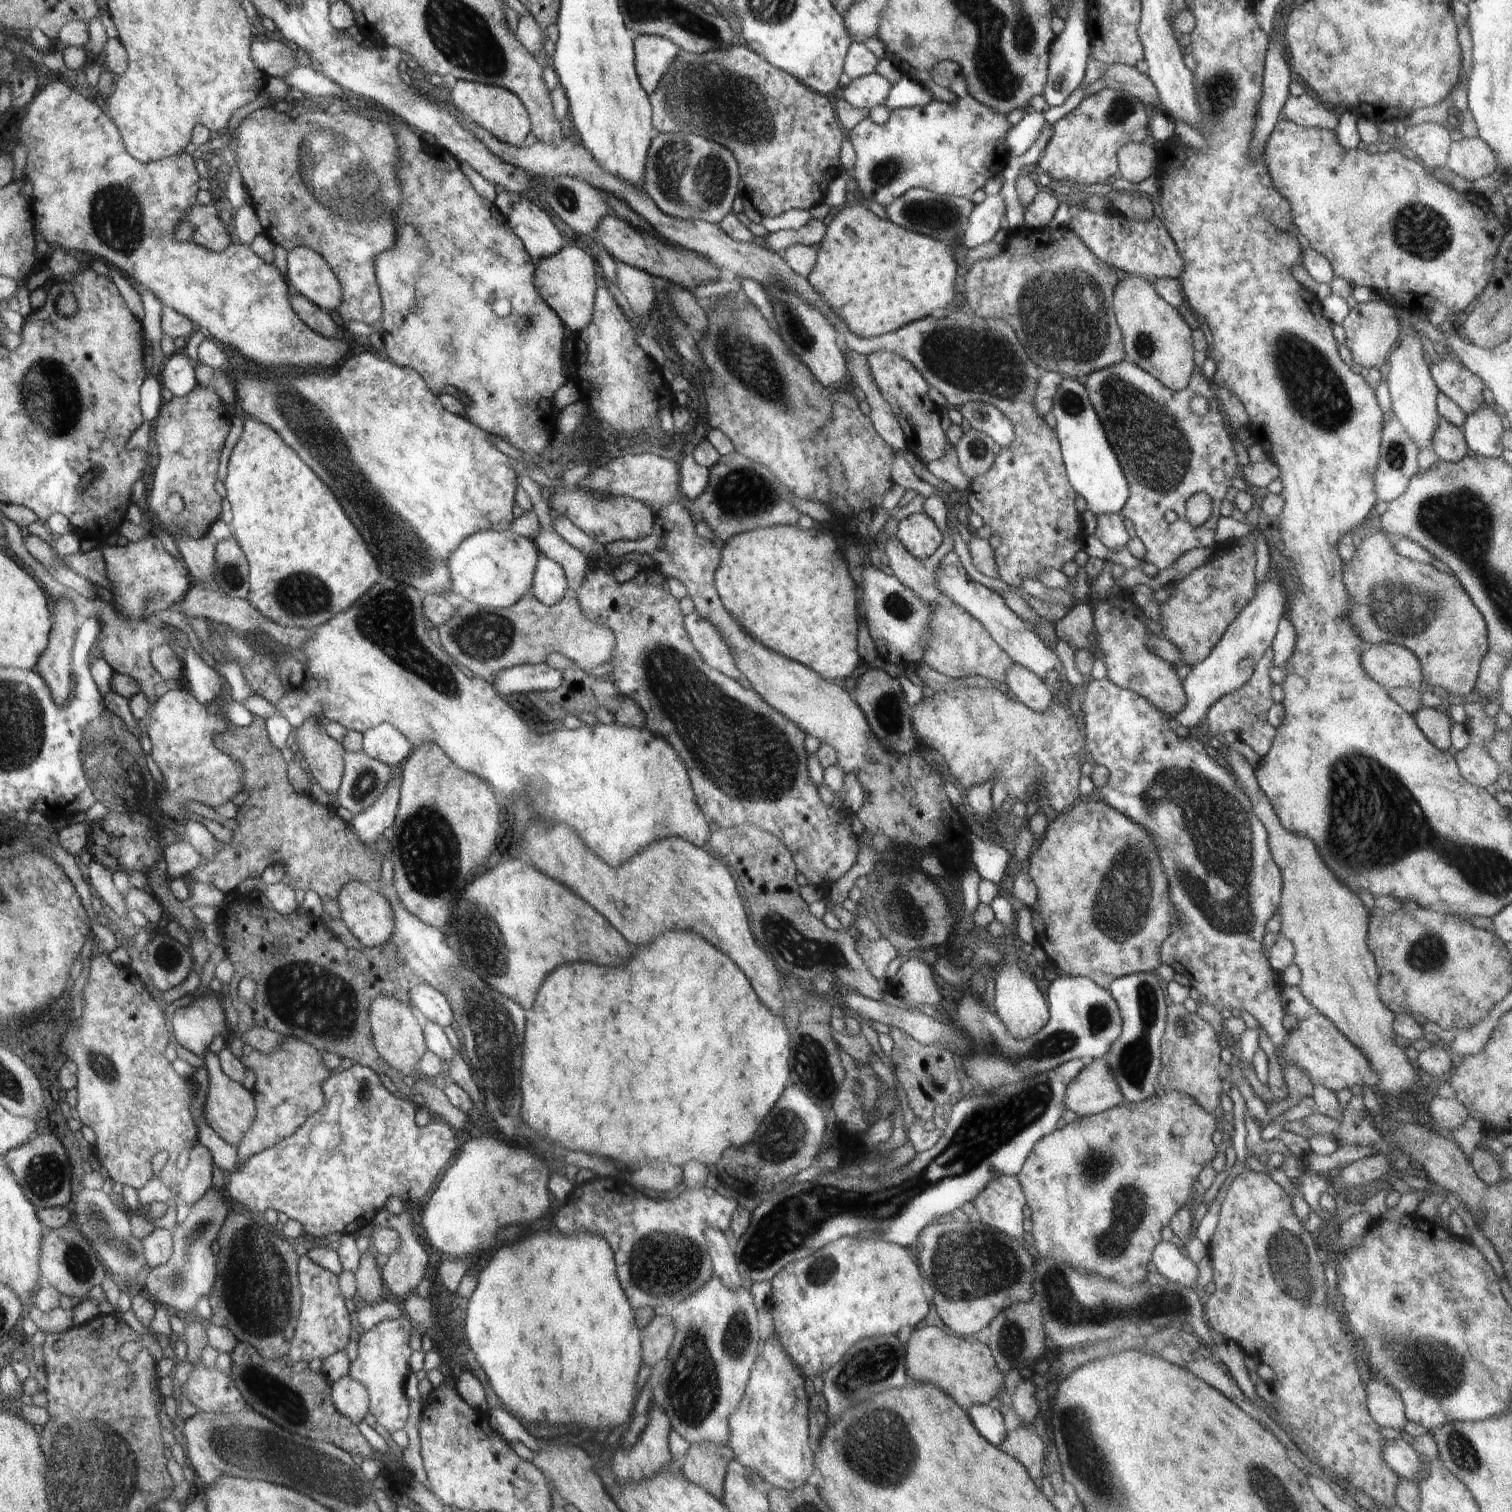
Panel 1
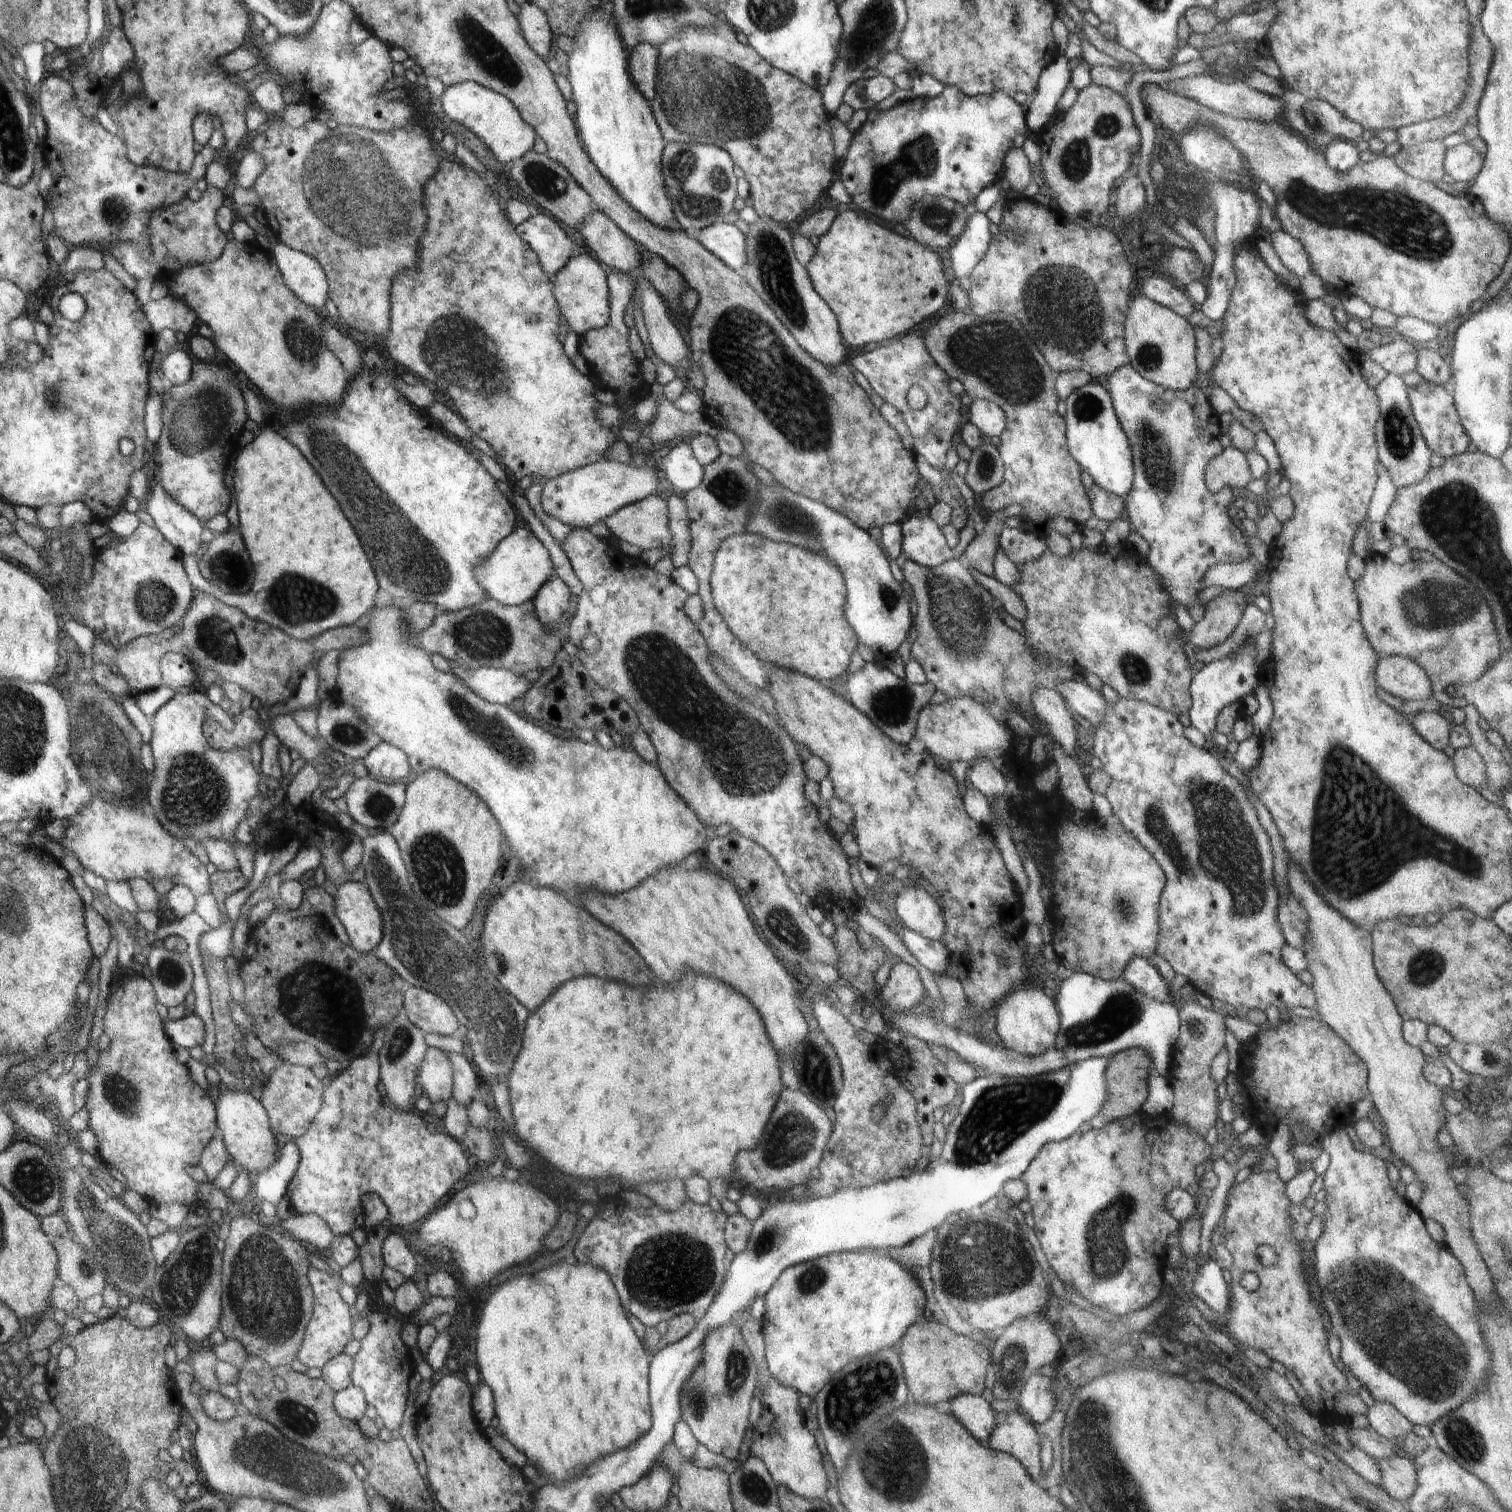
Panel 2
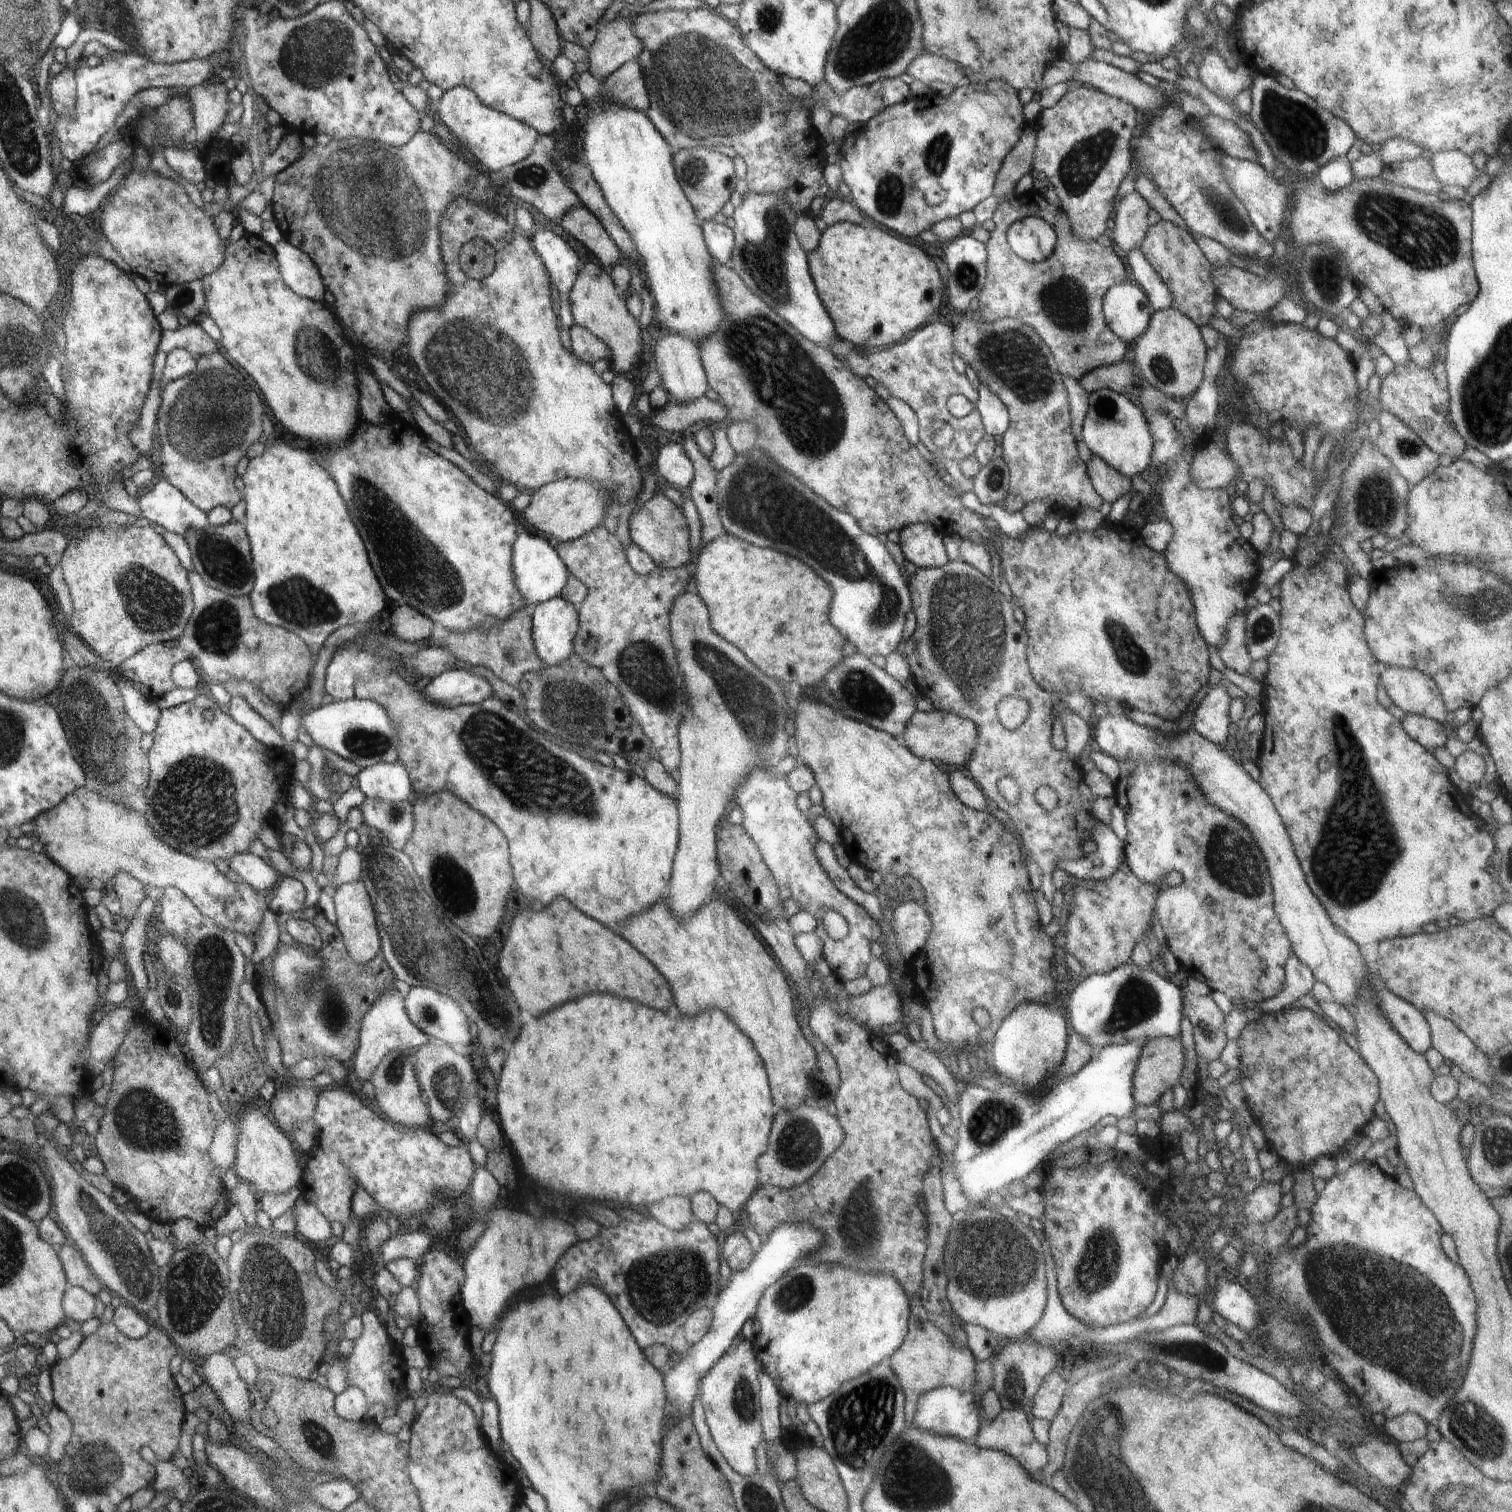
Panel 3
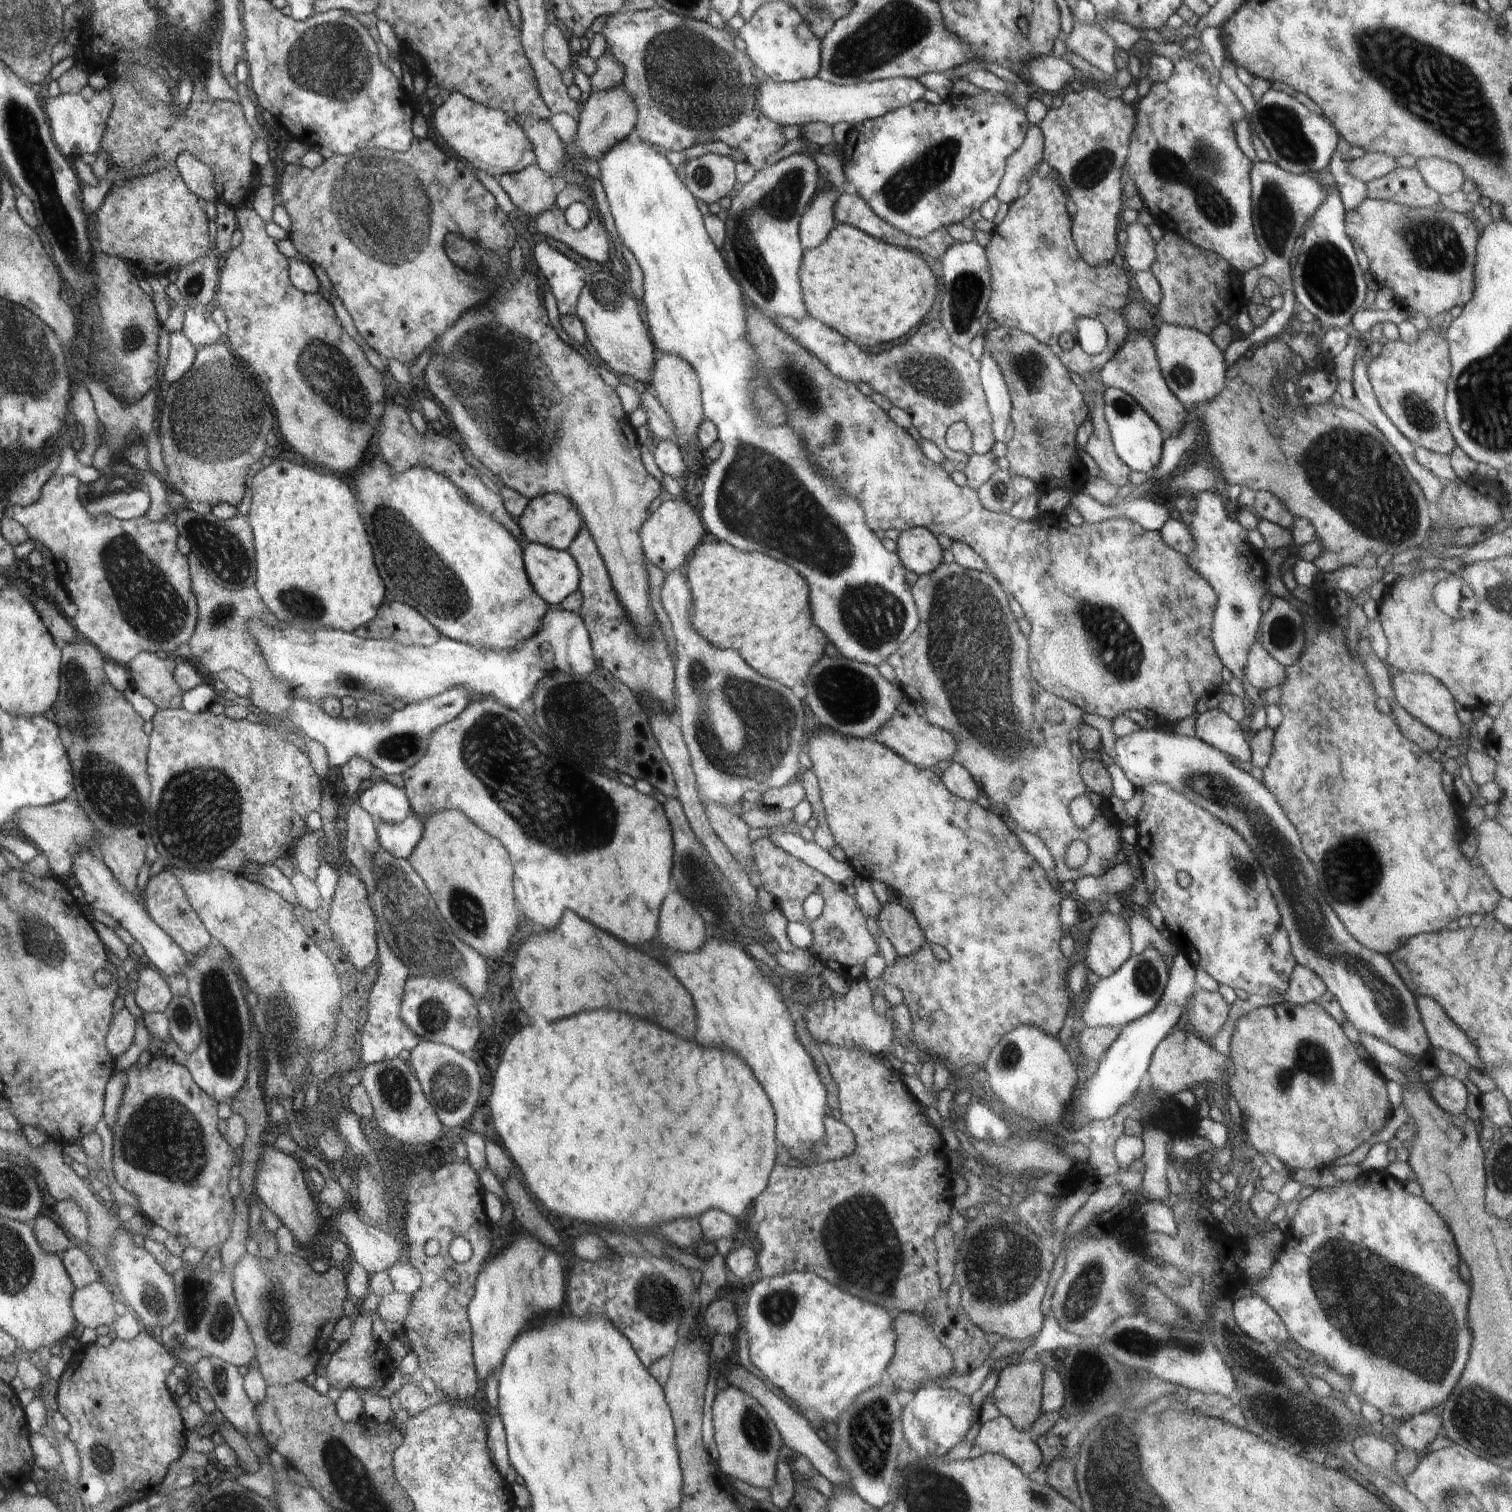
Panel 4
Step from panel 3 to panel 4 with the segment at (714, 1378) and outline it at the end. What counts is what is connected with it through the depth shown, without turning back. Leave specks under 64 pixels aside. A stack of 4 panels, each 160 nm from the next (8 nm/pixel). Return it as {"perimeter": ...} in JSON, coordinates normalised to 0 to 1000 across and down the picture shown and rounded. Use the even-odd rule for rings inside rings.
{"perimeter":[[[482,917],[474,922],[471,935],[475,966],[479,975],[510,985],[513,981],[516,958],[519,955],[507,932],[493,920]]]}

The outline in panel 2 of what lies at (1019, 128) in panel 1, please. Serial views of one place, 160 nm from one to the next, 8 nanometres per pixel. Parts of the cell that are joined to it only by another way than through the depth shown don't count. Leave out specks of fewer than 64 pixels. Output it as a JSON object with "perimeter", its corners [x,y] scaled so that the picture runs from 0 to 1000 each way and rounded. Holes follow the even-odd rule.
{"perimeter":[[[700,36],[689,47],[685,58],[685,63],[678,74],[682,89],[685,89],[698,73],[698,69],[708,53],[707,40],[704,36]]]}

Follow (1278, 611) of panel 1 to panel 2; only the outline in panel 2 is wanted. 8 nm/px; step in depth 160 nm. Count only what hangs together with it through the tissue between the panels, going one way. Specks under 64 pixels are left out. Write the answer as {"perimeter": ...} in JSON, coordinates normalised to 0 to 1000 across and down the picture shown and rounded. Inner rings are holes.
{"perimeter":[[[827,425],[822,428],[820,432],[815,432],[810,436],[800,437],[796,440],[796,442],[789,445],[789,449],[786,454],[788,468],[786,472],[788,480],[796,487],[804,485],[805,475],[810,468],[815,465],[819,466],[820,462],[832,454],[830,426]]]}

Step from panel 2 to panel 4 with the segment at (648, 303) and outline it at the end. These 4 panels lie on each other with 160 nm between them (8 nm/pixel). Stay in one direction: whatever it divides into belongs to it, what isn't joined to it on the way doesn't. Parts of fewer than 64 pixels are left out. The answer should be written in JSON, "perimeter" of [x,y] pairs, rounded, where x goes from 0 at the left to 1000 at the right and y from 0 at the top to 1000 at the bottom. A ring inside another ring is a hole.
{"perimeter":[[[439,233],[437,235],[434,243],[432,244],[429,257],[431,258],[438,270],[442,274],[446,282],[447,291],[446,294],[449,293],[449,298],[452,305],[454,313],[452,315],[452,320],[454,323],[464,319],[467,315],[466,302],[462,297],[462,283],[466,278],[465,265],[464,265],[464,255],[462,253],[462,249],[456,241],[453,238],[450,238],[449,235]]]}

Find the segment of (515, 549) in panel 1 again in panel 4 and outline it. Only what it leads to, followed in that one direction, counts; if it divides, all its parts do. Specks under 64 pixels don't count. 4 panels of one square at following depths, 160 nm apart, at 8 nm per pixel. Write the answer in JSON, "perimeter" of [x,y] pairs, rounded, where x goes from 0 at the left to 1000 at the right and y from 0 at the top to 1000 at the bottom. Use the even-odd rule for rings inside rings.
{"perimeter":[[[353,358],[347,363],[347,370],[354,392],[366,401],[383,390],[384,378],[377,365]]]}

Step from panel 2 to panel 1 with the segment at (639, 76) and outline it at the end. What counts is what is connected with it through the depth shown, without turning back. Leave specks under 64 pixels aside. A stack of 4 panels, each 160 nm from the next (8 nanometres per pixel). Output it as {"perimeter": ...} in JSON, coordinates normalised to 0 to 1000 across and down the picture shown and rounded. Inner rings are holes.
{"perimeter":[[[421,23],[420,45],[423,47],[423,52],[429,62],[434,60],[442,42],[449,34],[449,32],[441,25]]]}

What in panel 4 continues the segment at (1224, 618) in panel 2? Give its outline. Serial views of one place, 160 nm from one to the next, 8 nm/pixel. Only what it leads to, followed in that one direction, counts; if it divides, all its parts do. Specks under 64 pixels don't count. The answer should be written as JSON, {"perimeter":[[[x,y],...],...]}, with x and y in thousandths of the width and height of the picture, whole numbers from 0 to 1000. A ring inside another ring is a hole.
{"perimeter":[[[831,424],[825,434],[823,449],[835,458],[841,454],[847,455],[851,449],[851,444],[850,440],[841,435],[837,429]]]}

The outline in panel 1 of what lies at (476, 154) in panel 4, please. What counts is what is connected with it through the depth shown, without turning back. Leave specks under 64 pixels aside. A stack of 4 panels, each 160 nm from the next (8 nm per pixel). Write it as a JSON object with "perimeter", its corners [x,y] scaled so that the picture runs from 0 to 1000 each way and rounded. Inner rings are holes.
{"perimeter":[[[306,54],[298,58],[298,62],[298,69],[304,73],[304,75],[306,75],[309,79],[321,85],[332,94],[341,97],[345,97],[347,91],[351,87],[351,78],[349,78],[349,71],[341,62],[328,56]]]}

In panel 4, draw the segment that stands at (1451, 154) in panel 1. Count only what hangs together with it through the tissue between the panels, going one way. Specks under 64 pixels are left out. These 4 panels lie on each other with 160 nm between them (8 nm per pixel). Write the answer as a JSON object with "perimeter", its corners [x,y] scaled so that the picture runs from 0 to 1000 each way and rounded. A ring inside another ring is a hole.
{"perimeter":[[[951,104],[937,105],[936,110],[942,120],[952,129],[962,128],[970,120],[968,112],[964,108]]]}

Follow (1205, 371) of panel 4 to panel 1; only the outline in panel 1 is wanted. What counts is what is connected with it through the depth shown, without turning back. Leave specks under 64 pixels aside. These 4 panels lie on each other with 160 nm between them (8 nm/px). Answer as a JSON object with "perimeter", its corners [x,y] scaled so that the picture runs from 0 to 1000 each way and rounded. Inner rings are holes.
{"perimeter":[[[739,179],[739,182],[740,186],[736,193],[736,204],[743,222],[743,239],[751,241],[771,256],[782,259],[792,244],[788,224],[789,218],[786,216],[778,203],[772,201],[765,193],[763,187],[742,179]]]}

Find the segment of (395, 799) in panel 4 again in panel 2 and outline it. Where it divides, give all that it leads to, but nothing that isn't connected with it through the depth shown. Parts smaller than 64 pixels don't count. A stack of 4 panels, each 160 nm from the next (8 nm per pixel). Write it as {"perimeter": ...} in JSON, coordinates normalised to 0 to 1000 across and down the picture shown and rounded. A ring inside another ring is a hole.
{"perimeter":[[[253,491],[240,502],[241,507],[244,511],[243,514],[258,519],[263,519],[270,516],[271,501],[262,493]]]}

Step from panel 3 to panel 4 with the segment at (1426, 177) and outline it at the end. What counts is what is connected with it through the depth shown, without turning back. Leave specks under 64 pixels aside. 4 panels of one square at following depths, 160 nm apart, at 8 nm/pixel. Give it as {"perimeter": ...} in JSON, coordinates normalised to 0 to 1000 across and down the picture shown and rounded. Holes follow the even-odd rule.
{"perimeter":[[[923,110],[915,117],[904,120],[904,131],[926,134],[929,136],[948,138],[952,128],[947,126],[937,110]]]}

